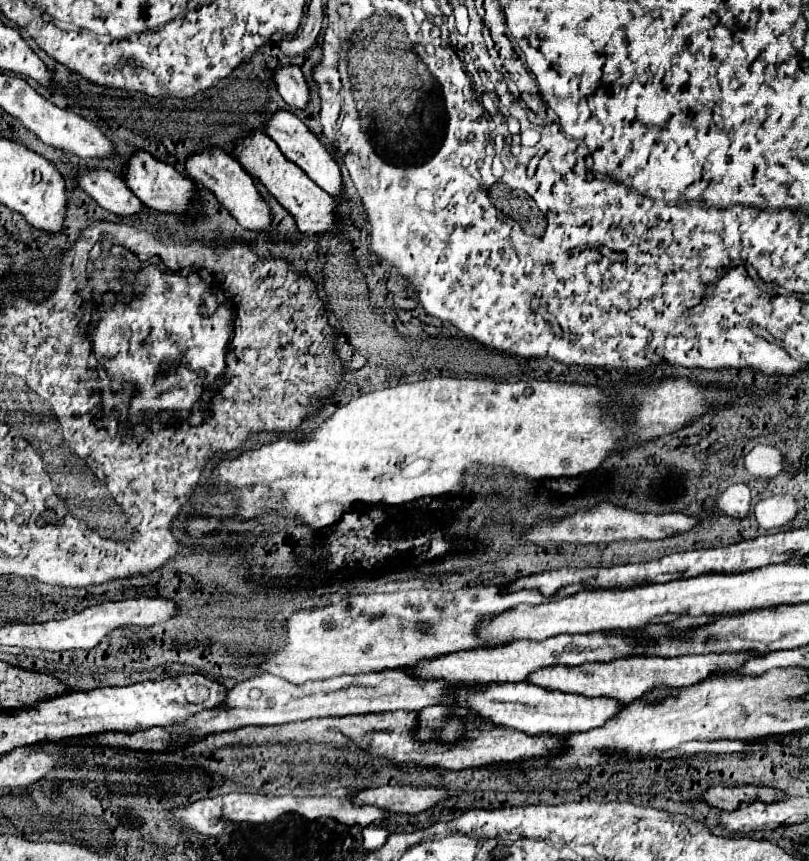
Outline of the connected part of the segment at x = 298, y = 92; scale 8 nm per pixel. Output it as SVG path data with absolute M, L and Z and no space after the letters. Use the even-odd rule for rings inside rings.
M288 65L288 67L278 67L274 71L274 83L278 87L278 93L282 99L296 107L296 109L306 109L310 103L310 89L306 83L306 77L302 75L300 67Z

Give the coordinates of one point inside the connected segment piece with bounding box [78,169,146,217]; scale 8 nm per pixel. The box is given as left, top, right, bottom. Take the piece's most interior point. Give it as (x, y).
(109, 191)

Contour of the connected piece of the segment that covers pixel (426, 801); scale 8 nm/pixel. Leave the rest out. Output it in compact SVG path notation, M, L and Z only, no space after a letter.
M386 785L378 789L360 791L352 801L354 805L376 805L390 813L418 815L448 797L444 787L412 787L412 785Z

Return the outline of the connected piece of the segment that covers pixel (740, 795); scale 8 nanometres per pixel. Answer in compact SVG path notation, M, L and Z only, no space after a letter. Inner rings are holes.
M740 785L740 787L708 787L700 799L712 807L718 807L722 811L734 811L740 807L742 801L756 801L762 799L766 803L786 797L786 793L770 787L758 787L758 785Z

